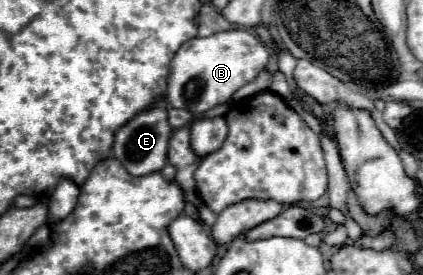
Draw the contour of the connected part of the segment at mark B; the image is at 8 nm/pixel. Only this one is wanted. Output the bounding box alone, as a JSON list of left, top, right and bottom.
[167,28,269,114]

